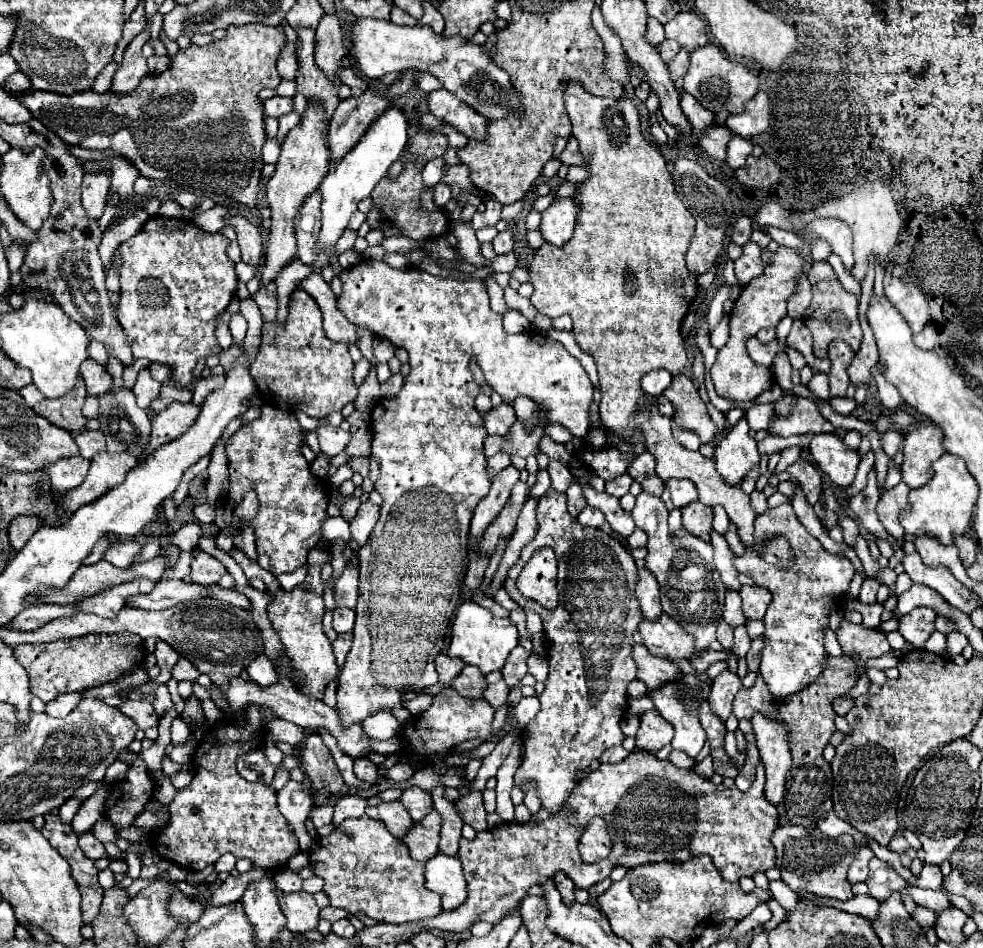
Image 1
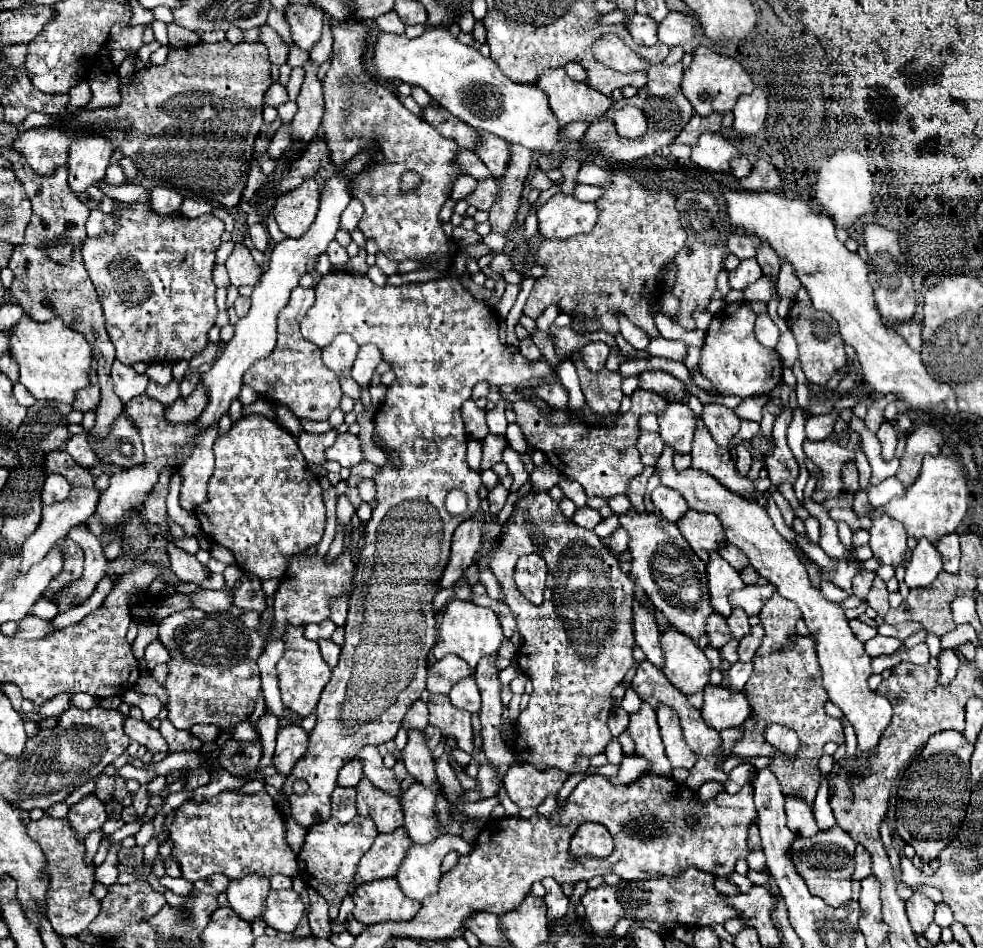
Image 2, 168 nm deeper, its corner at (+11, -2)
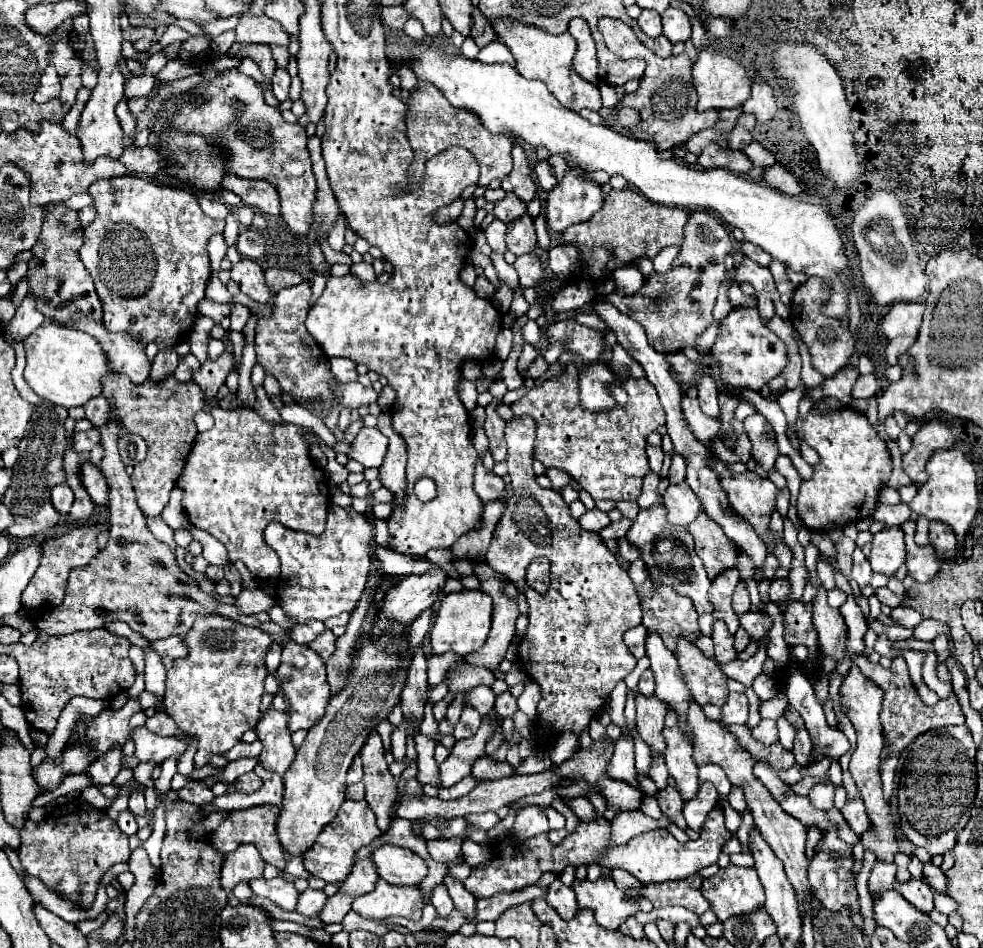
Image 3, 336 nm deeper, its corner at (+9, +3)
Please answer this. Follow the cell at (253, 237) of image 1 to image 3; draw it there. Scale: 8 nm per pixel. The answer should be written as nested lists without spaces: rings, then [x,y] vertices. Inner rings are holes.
[[[241,258],[237,264],[231,266],[231,278],[239,284],[241,292],[251,296],[257,302],[267,302],[269,288],[263,278],[263,270],[255,260]]]

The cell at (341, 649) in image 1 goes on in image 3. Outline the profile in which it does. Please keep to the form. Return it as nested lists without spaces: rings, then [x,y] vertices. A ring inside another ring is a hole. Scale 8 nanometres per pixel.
[[[325,630],[323,634],[319,634],[319,638],[315,638],[315,642],[309,642],[309,646],[327,660],[335,652],[335,640],[335,634],[331,630]]]

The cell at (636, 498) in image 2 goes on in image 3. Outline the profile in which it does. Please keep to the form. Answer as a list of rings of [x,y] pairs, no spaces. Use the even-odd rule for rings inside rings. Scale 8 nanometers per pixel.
[[[649,472],[643,478],[643,490],[641,490],[641,496],[637,498],[639,508],[649,508],[653,504],[661,504],[661,496],[657,494],[657,484],[659,484],[659,476],[655,472]]]

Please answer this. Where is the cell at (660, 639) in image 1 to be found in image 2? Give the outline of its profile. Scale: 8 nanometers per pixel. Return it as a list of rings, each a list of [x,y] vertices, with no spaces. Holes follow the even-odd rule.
[[[667,627],[665,633],[661,633],[661,647],[665,653],[665,667],[663,675],[683,693],[683,695],[693,695],[697,691],[703,691],[703,687],[709,685],[709,673],[711,673],[711,663],[705,657],[705,653],[699,649],[699,645],[689,639],[685,633],[677,631],[675,627]]]

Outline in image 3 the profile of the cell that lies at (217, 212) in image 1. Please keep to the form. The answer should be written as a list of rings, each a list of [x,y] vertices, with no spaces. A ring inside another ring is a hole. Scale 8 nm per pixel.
[[[229,214],[229,216],[225,218],[225,222],[227,222],[227,226],[225,226],[223,236],[225,236],[227,244],[229,244],[229,246],[233,246],[233,244],[235,244],[235,240],[237,240],[237,236],[239,236],[239,232],[237,232],[237,220],[235,220],[235,216],[233,216],[233,214]]]

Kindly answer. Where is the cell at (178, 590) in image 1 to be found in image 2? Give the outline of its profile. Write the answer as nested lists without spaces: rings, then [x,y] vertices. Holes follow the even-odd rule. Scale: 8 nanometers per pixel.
[[[199,591],[193,593],[191,599],[201,611],[229,611],[233,605],[233,591]]]

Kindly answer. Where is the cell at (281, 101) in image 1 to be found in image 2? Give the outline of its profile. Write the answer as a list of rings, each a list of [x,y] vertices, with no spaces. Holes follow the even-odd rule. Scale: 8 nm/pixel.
[[[273,83],[267,93],[265,93],[265,105],[271,105],[271,107],[279,107],[281,103],[287,103],[289,97],[287,97],[287,89],[281,85],[281,83]]]

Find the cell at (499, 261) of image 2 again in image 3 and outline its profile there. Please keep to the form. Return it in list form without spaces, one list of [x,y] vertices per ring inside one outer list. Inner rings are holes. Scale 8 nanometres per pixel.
[[[535,254],[517,256],[513,268],[515,268],[517,274],[519,274],[521,286],[537,286],[543,278],[547,278],[547,270],[545,270],[541,258],[535,256]]]

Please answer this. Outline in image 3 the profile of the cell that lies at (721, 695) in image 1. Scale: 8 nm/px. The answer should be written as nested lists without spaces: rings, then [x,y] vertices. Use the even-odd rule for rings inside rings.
[[[729,692],[727,702],[721,706],[723,712],[723,722],[725,724],[745,724],[749,718],[749,706],[747,706],[747,696]]]

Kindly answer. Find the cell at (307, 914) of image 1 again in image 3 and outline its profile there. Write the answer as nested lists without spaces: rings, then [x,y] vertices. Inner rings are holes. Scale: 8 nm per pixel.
[[[281,876],[271,878],[271,880],[261,878],[261,880],[255,880],[255,882],[249,882],[249,886],[257,896],[271,900],[273,904],[277,904],[279,908],[283,908],[287,912],[293,912],[295,906],[297,906],[299,892],[295,890],[295,886],[291,882],[283,880]]]

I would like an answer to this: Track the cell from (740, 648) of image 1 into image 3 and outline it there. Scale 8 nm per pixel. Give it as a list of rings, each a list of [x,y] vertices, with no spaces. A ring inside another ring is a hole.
[[[739,582],[739,586],[735,588],[735,594],[733,594],[733,612],[737,616],[743,616],[745,612],[749,612],[751,608],[751,600],[749,600],[749,592],[745,588],[743,582]]]

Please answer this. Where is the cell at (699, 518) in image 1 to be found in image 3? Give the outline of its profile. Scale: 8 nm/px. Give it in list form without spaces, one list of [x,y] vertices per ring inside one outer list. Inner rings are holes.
[[[699,512],[699,516],[691,522],[691,526],[687,526],[687,530],[695,540],[695,552],[703,560],[709,578],[715,578],[719,572],[735,566],[739,548],[705,512]]]

